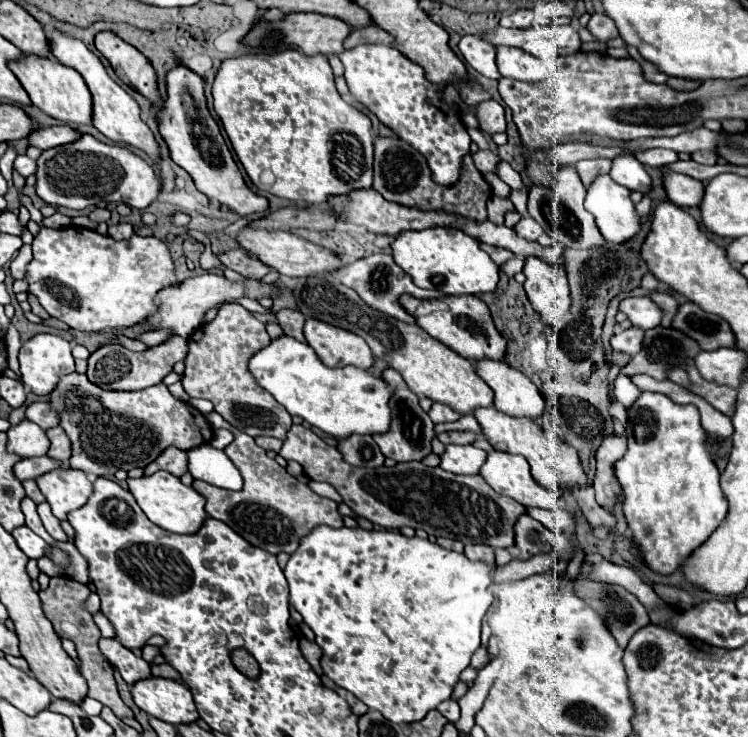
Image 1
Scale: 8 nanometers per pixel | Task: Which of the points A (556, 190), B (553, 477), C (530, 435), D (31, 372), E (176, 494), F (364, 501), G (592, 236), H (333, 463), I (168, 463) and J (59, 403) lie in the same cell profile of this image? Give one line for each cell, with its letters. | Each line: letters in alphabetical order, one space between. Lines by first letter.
A G
B C
D
E
F H
I
J

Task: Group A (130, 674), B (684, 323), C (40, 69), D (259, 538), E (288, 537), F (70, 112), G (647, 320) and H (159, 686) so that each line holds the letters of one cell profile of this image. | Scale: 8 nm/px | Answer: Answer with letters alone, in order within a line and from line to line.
A
B
C F
D E
G
H

